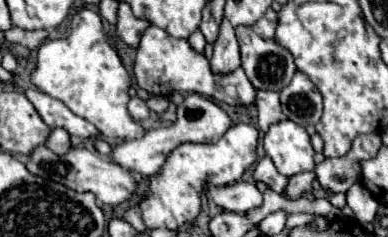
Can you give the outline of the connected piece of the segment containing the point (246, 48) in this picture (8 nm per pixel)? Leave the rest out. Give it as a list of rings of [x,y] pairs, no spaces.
[[[237,26],[235,32],[241,46],[241,66],[251,84],[275,92],[285,88],[297,70],[291,52],[279,46],[275,38],[263,40],[249,26]]]

